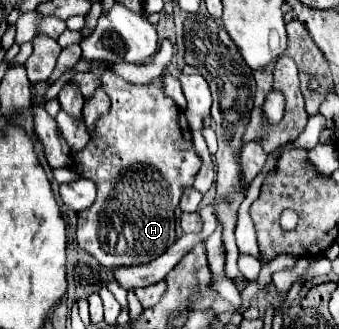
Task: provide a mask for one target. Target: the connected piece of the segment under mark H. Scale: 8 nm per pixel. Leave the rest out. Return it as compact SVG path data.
M107 67L101 75L101 81L105 93L111 97L111 111L97 121L97 139L91 139L89 145L73 157L73 167L97 185L95 203L77 213L77 241L81 249L91 253L103 267L113 271L121 265L149 263L161 257L169 245L173 245L175 209L183 189L193 183L193 177L201 167L201 159L193 149L191 129L183 117L183 111L163 93L159 77L149 85L133 85L121 77L115 77Z

